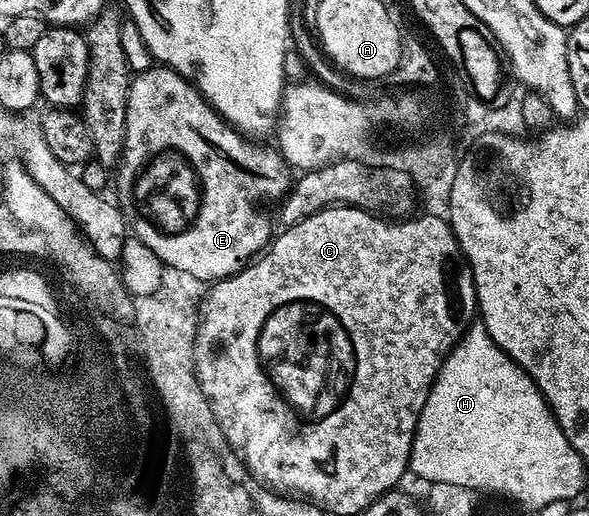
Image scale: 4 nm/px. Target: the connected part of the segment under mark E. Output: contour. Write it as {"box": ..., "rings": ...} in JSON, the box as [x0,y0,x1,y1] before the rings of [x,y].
{"box":[126,64,294,284],"rings":[[[153,64],[149,70],[139,71],[129,81],[126,126],[132,126],[132,150],[128,154],[128,162],[132,166],[140,164],[150,152],[166,146],[178,146],[184,152],[190,152],[190,158],[194,160],[204,180],[204,204],[196,228],[188,234],[182,234],[180,238],[158,238],[158,246],[152,253],[158,256],[158,260],[162,260],[167,266],[182,268],[182,272],[190,272],[190,276],[198,276],[198,280],[211,284],[219,282],[221,278],[229,278],[231,274],[237,274],[267,247],[274,229],[272,230],[271,224],[264,219],[264,214],[260,211],[260,201],[263,198],[283,199],[294,181],[293,175],[288,175],[290,167],[279,149],[267,150],[264,144],[241,134],[201,96],[191,82],[187,82],[178,72],[159,64]]]}

